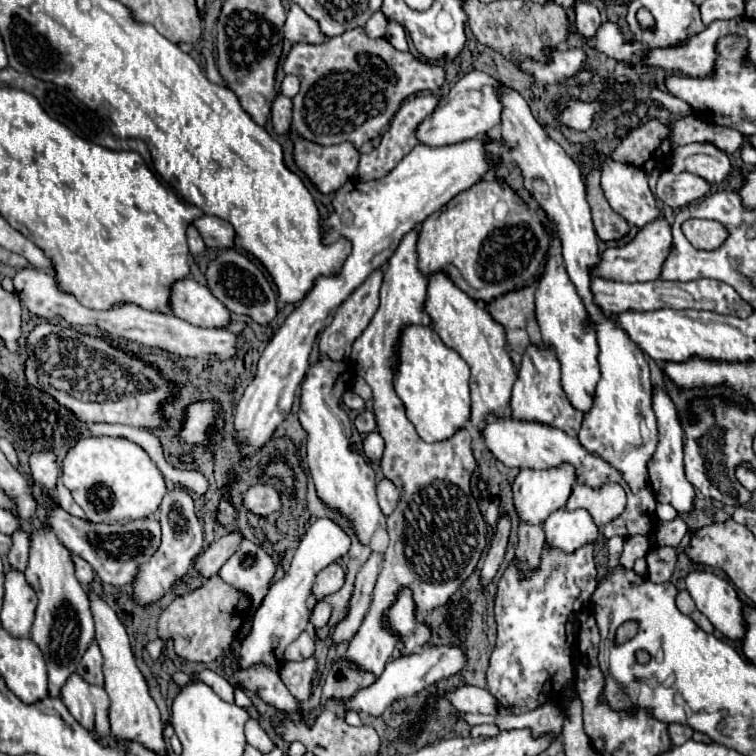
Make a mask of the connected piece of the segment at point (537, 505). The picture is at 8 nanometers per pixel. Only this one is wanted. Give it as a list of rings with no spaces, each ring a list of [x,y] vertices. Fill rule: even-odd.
[[[561,465],[561,467],[551,467],[545,471],[533,471],[533,469],[523,469],[513,481],[513,503],[515,511],[519,515],[519,521],[529,523],[529,525],[543,525],[545,519],[565,507],[569,493],[575,483],[575,471],[571,465]]]

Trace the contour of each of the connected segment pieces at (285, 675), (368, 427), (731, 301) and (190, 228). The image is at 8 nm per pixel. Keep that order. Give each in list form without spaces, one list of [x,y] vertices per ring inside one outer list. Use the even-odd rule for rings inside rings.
[[[315,657],[307,659],[307,661],[285,661],[279,675],[281,681],[285,683],[285,687],[289,689],[289,693],[297,699],[297,701],[305,701],[309,699],[311,693],[311,681],[315,675]]]
[[[363,409],[363,411],[357,415],[357,419],[355,419],[355,427],[357,427],[357,431],[359,431],[361,435],[367,435],[367,433],[375,431],[375,429],[377,429],[375,415],[373,415],[371,411]]]
[[[601,277],[591,279],[591,293],[593,303],[605,313],[605,315],[617,315],[623,311],[655,311],[655,309],[703,309],[713,311],[719,315],[737,315],[747,317],[753,313],[753,307],[745,303],[739,293],[725,285],[723,281],[713,279],[697,279],[687,283],[673,283],[673,281],[647,281],[647,283],[617,283],[617,281],[605,281]]]
[[[187,225],[187,241],[189,241],[189,253],[191,255],[197,255],[205,249],[205,243],[203,243],[201,235],[197,233],[195,225]]]

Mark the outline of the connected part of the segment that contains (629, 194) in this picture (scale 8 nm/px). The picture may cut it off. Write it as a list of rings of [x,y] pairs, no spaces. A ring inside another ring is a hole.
[[[583,147],[579,151],[579,157],[581,159],[599,157],[599,171],[601,171],[601,189],[603,189],[603,195],[605,195],[607,203],[611,205],[611,209],[615,213],[619,213],[621,217],[625,217],[631,227],[643,227],[645,223],[649,223],[649,221],[653,221],[655,217],[661,215],[661,209],[657,207],[657,203],[655,203],[655,199],[653,199],[653,195],[649,191],[645,173],[641,169],[637,169],[633,165],[611,161],[609,157],[605,157],[603,153],[599,153],[597,149],[587,149],[587,147]]]

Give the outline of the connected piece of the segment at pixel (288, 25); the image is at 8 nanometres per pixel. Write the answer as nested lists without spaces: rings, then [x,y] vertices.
[[[291,5],[287,11],[287,19],[283,25],[283,35],[291,43],[323,43],[327,41],[325,35],[321,35],[317,21],[313,21],[299,5]]]

